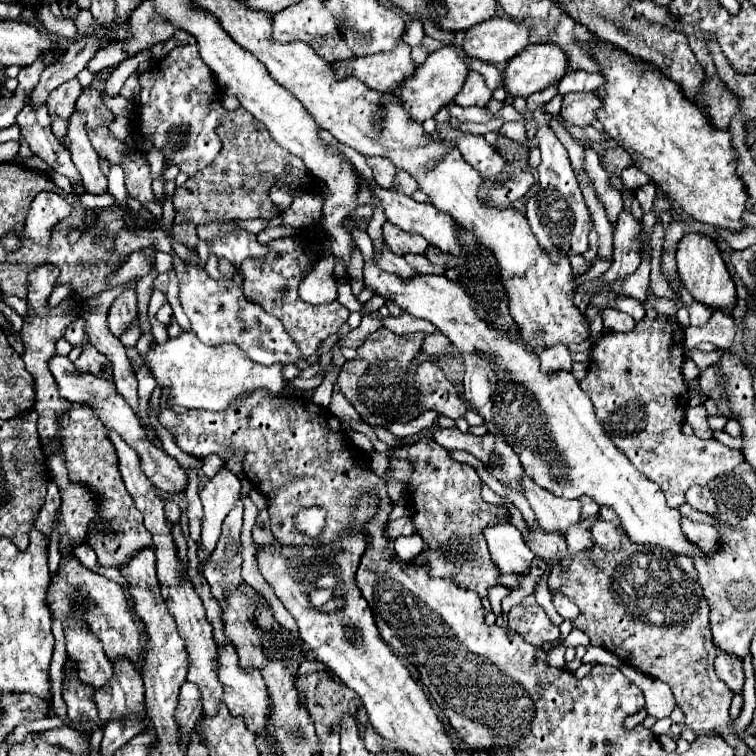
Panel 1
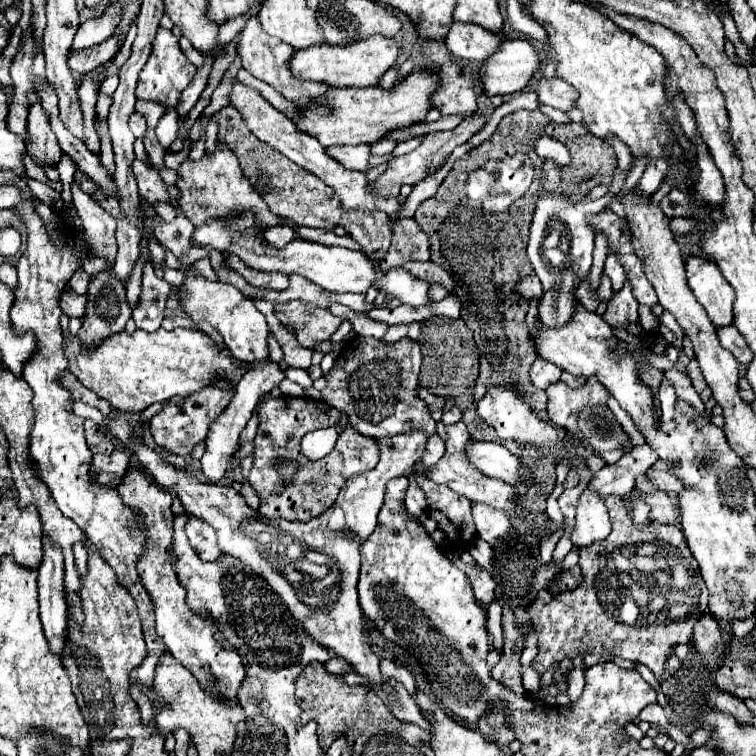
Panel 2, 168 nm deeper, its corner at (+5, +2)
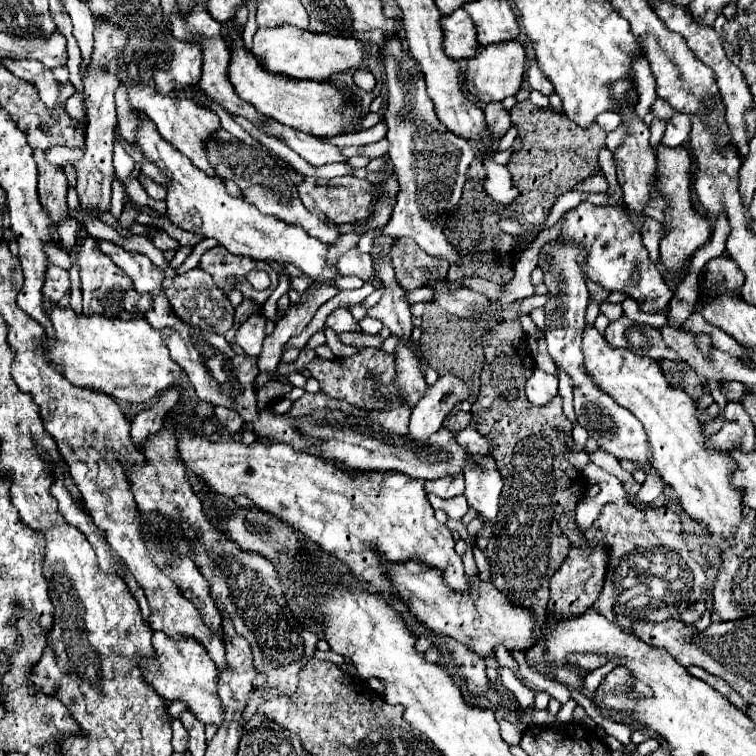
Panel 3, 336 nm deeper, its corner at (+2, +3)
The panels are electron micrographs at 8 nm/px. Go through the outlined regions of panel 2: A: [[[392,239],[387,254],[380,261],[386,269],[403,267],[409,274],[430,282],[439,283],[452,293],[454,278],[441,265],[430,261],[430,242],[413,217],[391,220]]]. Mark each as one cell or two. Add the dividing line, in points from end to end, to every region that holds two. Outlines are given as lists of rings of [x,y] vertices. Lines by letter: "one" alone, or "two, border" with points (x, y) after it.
A: two, border (429, 261), (409, 259), (401, 266)

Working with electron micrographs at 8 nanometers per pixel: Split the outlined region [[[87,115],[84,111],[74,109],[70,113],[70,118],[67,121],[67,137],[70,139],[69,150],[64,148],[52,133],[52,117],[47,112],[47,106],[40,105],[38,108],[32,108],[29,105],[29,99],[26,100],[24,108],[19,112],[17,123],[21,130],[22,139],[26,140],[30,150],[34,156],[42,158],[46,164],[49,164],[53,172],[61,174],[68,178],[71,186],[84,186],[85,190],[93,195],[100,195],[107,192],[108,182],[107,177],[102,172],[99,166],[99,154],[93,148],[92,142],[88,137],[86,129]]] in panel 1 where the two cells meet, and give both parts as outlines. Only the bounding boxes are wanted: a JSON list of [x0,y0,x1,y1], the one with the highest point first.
[[17,99,83,186],[67,109,107,195]]

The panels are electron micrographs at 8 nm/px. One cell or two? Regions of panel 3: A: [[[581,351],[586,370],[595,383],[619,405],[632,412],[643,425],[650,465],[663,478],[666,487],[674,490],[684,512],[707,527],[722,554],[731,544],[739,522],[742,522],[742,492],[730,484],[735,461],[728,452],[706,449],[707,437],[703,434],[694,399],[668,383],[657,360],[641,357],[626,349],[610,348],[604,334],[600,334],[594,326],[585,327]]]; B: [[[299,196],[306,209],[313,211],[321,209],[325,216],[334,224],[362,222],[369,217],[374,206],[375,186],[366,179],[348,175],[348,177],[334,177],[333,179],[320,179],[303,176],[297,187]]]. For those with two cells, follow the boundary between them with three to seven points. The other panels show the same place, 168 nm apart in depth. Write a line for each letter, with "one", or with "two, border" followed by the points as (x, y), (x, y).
A: one
B: one

